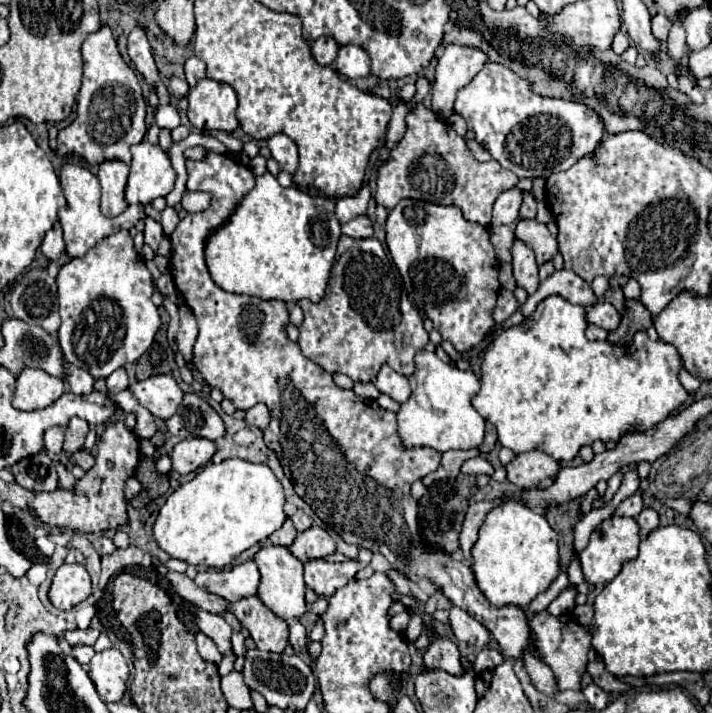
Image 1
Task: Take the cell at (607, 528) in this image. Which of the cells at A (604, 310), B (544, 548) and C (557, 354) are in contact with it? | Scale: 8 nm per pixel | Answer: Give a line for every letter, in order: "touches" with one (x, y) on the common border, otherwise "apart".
A: apart
B: apart
C: apart

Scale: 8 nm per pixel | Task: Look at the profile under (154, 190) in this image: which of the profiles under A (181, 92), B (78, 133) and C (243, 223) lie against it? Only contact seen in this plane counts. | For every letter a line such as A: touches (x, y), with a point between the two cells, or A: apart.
A: apart
B: touches (132, 147)
C: apart

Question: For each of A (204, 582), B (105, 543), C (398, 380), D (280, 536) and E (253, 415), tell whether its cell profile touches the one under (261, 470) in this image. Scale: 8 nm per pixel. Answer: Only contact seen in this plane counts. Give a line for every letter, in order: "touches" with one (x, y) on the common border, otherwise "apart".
A: touches (216, 567)
B: apart
C: apart
D: touches (277, 529)
E: apart

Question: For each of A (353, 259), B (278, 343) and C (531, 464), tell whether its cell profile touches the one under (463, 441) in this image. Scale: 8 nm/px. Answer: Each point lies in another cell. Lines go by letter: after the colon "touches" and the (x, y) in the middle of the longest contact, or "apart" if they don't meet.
A: touches (414, 361)
B: touches (411, 448)
C: apart

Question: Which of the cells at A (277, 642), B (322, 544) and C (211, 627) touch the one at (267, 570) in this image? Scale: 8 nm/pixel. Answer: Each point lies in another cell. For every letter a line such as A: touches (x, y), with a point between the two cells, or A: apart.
A: touches (270, 609)
B: touches (294, 555)
C: apart

